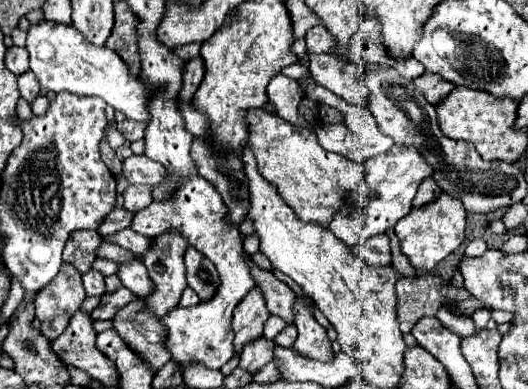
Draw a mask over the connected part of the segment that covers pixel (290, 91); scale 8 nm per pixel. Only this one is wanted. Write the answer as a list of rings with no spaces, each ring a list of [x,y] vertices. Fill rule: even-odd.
[[[275,75],[275,79],[271,79],[271,83],[267,87],[267,95],[269,95],[269,101],[277,107],[279,117],[283,117],[285,121],[289,121],[293,125],[299,125],[301,129],[315,131],[315,127],[307,119],[303,119],[297,111],[301,99],[303,99],[303,91],[295,79],[291,79],[287,75]]]

